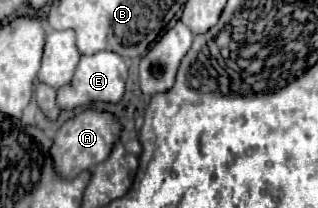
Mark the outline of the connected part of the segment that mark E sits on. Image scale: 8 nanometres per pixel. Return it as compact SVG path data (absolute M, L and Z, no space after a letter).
M103 50L103 52L97 52L93 56L81 56L73 80L57 90L57 104L59 104L61 110L85 108L91 102L115 104L123 98L125 80L127 80L127 64L119 54Z

